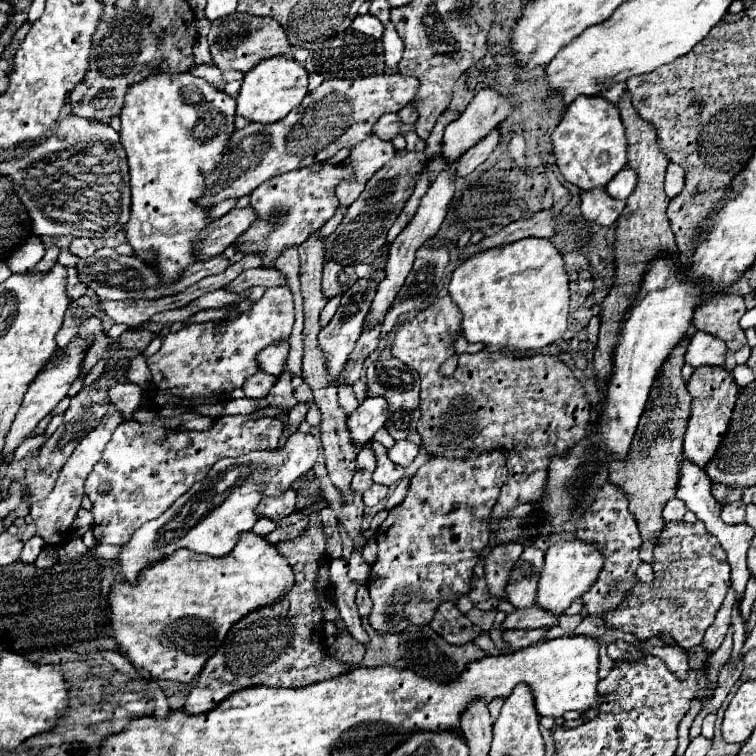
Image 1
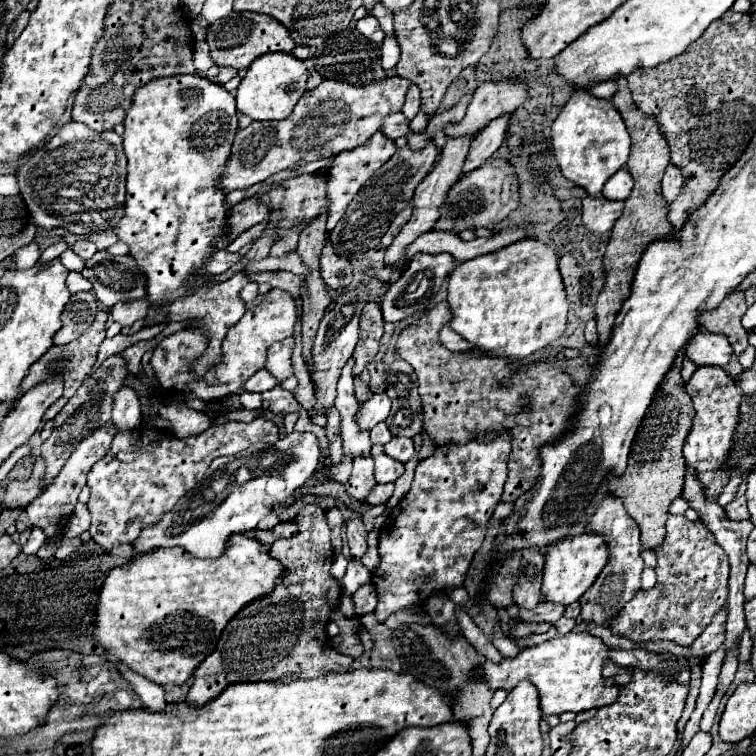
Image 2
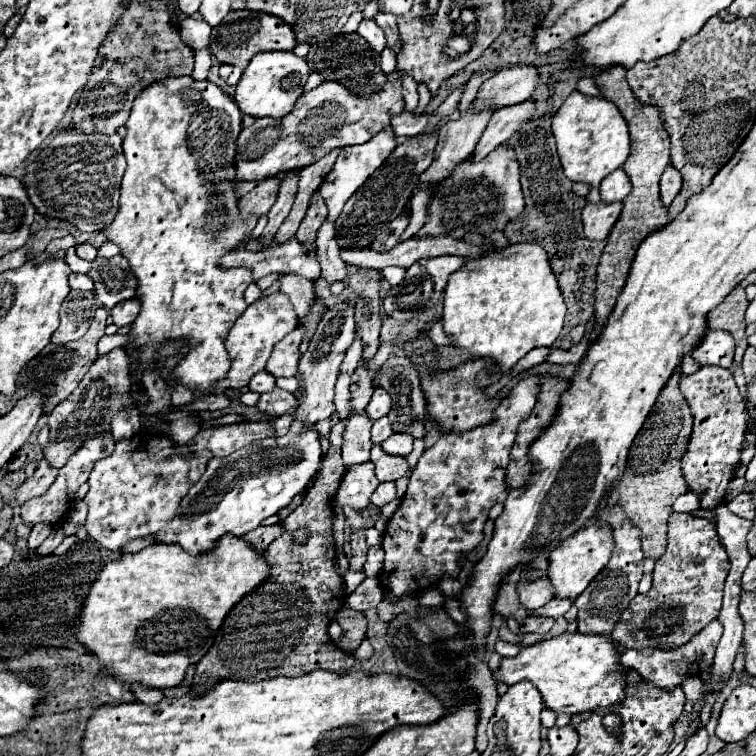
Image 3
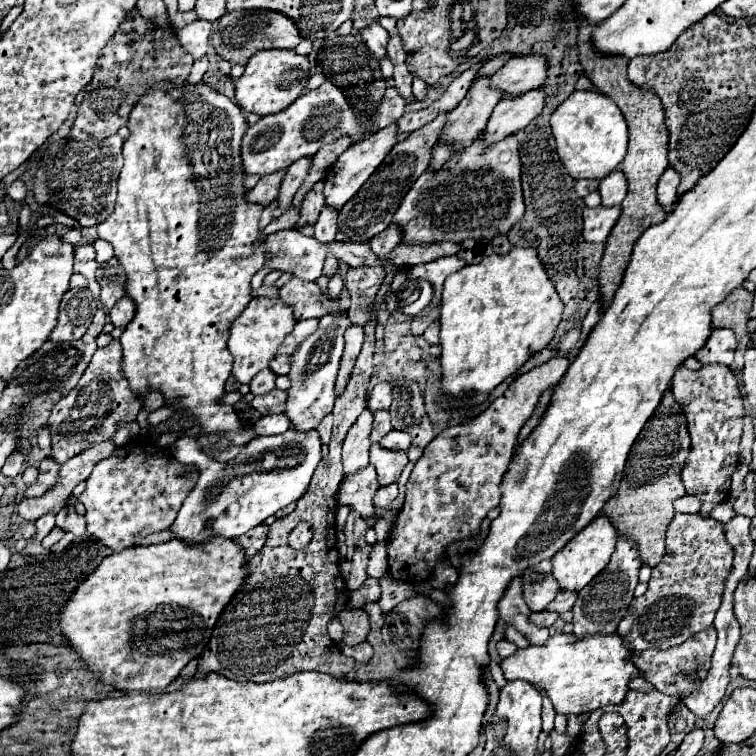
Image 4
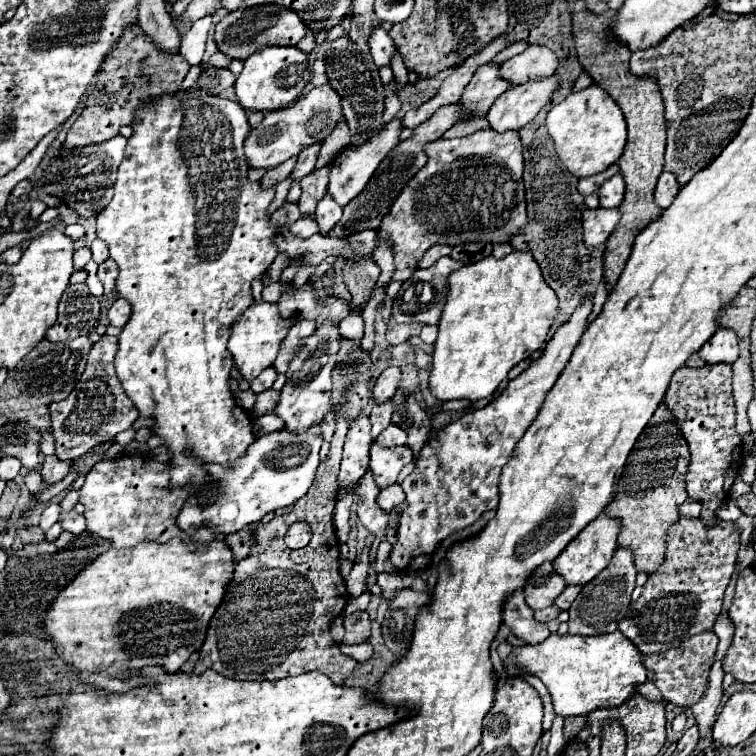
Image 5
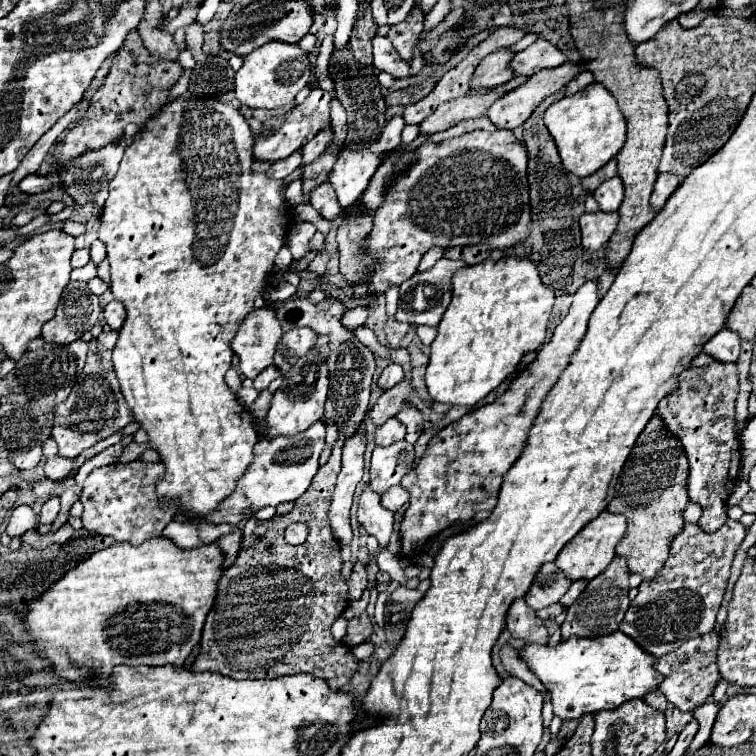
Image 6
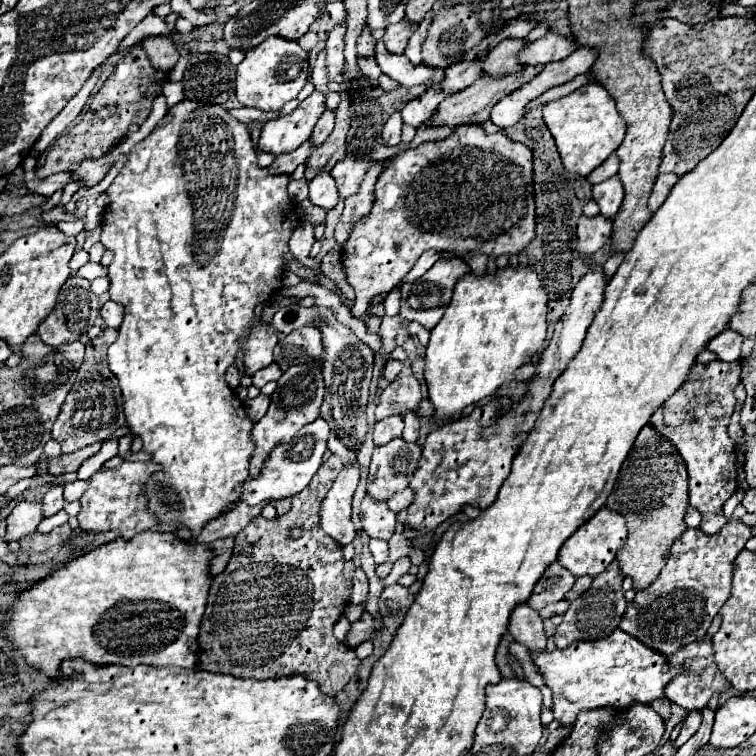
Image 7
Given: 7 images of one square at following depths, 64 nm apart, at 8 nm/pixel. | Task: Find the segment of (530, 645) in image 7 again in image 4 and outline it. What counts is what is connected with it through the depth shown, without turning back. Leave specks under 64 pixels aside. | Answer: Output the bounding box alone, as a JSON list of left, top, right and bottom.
[498,578,548,644]

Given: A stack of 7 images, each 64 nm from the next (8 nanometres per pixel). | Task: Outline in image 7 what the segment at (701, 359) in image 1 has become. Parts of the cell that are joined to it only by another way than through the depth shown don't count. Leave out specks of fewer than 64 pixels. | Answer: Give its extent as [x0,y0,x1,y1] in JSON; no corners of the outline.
[706,328,742,362]

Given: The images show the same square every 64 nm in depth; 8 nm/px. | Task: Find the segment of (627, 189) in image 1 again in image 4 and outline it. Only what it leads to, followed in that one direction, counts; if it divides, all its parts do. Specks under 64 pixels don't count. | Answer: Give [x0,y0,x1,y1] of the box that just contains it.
[598,170,626,208]

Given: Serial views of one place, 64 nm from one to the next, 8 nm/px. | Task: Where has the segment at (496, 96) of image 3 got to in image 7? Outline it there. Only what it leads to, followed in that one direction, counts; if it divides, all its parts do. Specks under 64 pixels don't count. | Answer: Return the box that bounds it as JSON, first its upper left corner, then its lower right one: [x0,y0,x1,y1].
[520,32,576,66]

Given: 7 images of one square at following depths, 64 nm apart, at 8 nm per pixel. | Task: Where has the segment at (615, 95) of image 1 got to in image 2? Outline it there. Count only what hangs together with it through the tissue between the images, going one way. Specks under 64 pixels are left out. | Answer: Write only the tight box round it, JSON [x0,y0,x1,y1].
[584,80,616,98]

